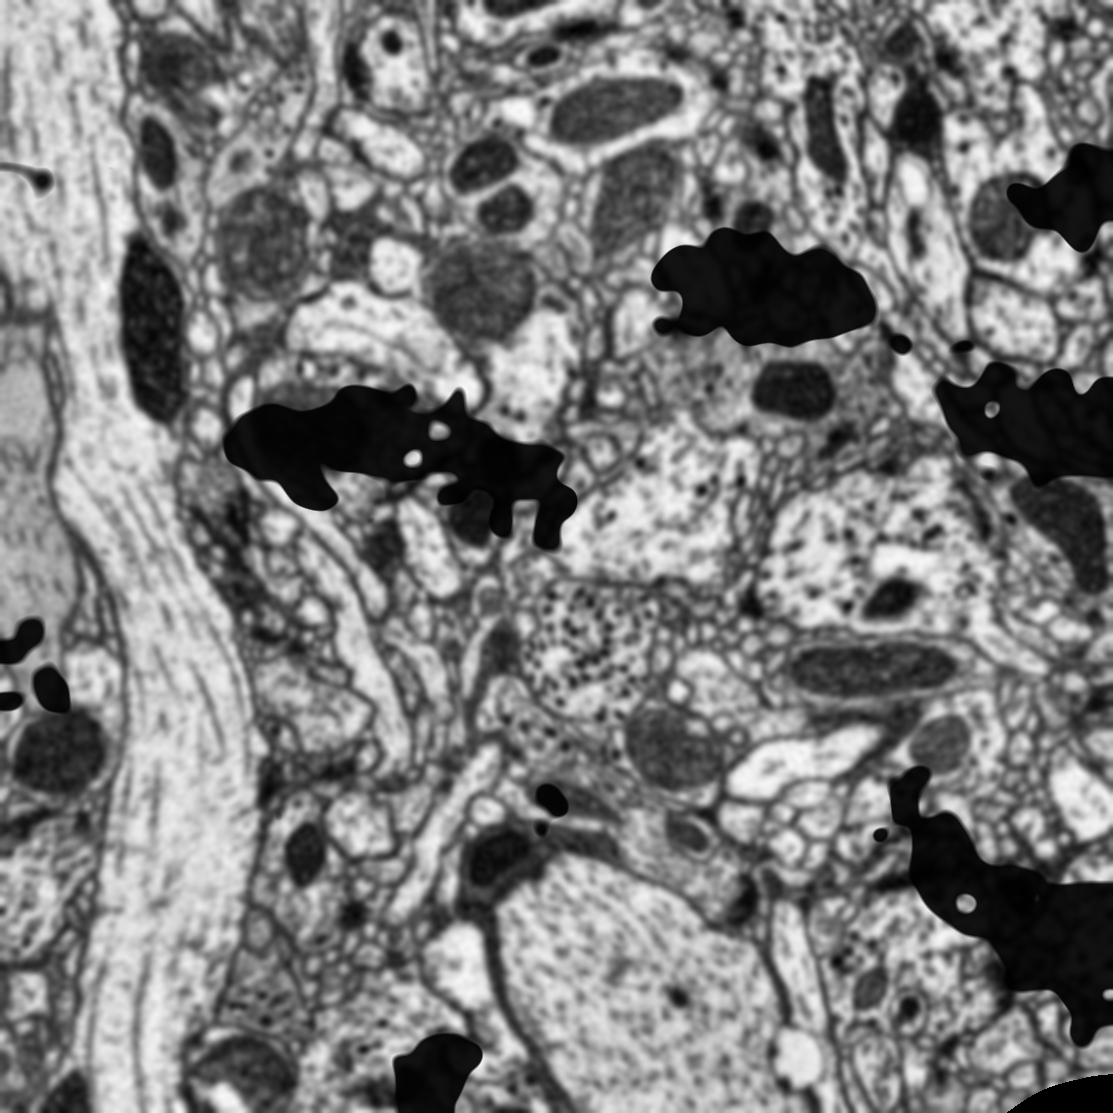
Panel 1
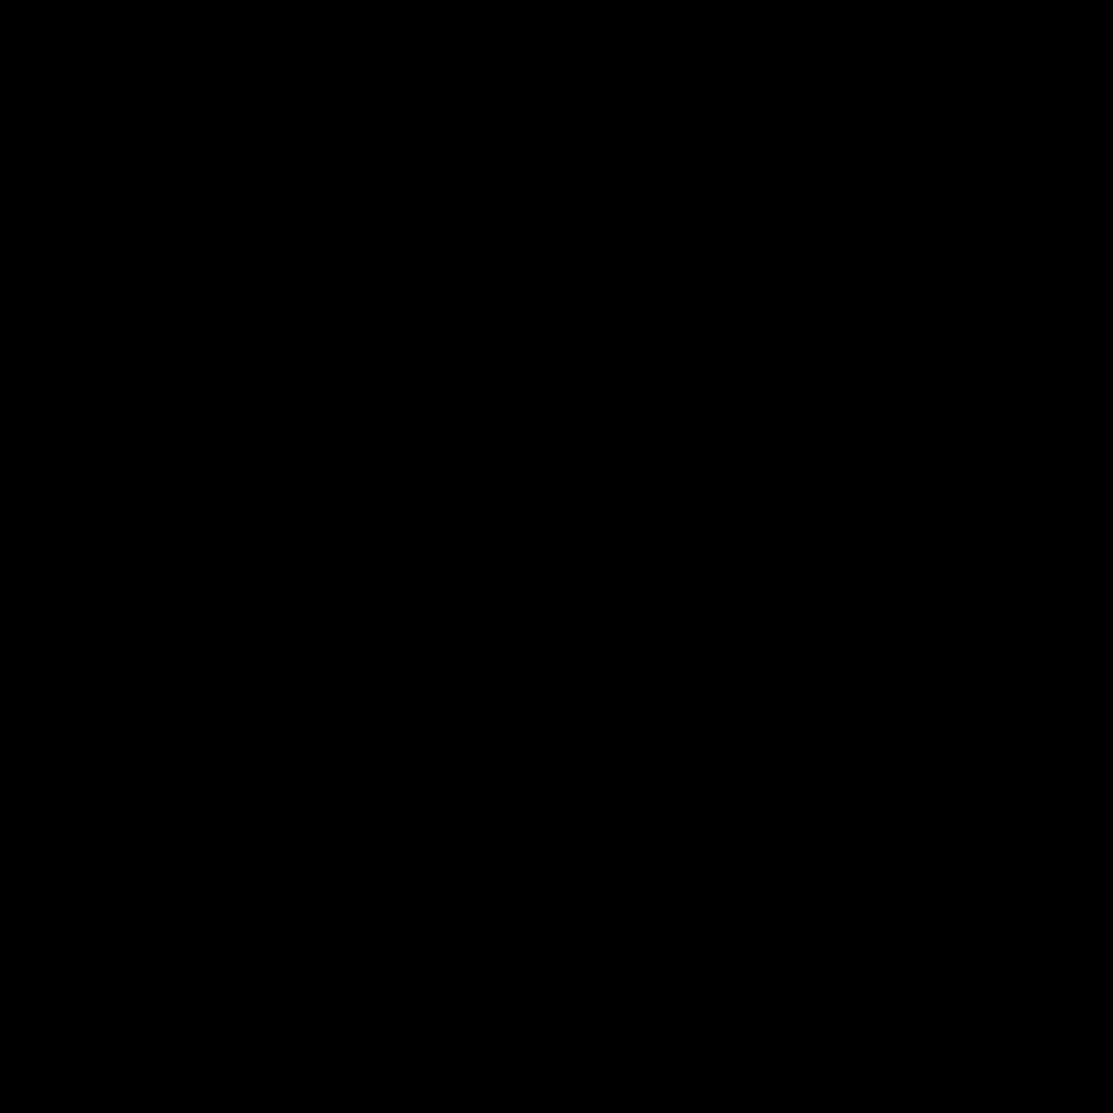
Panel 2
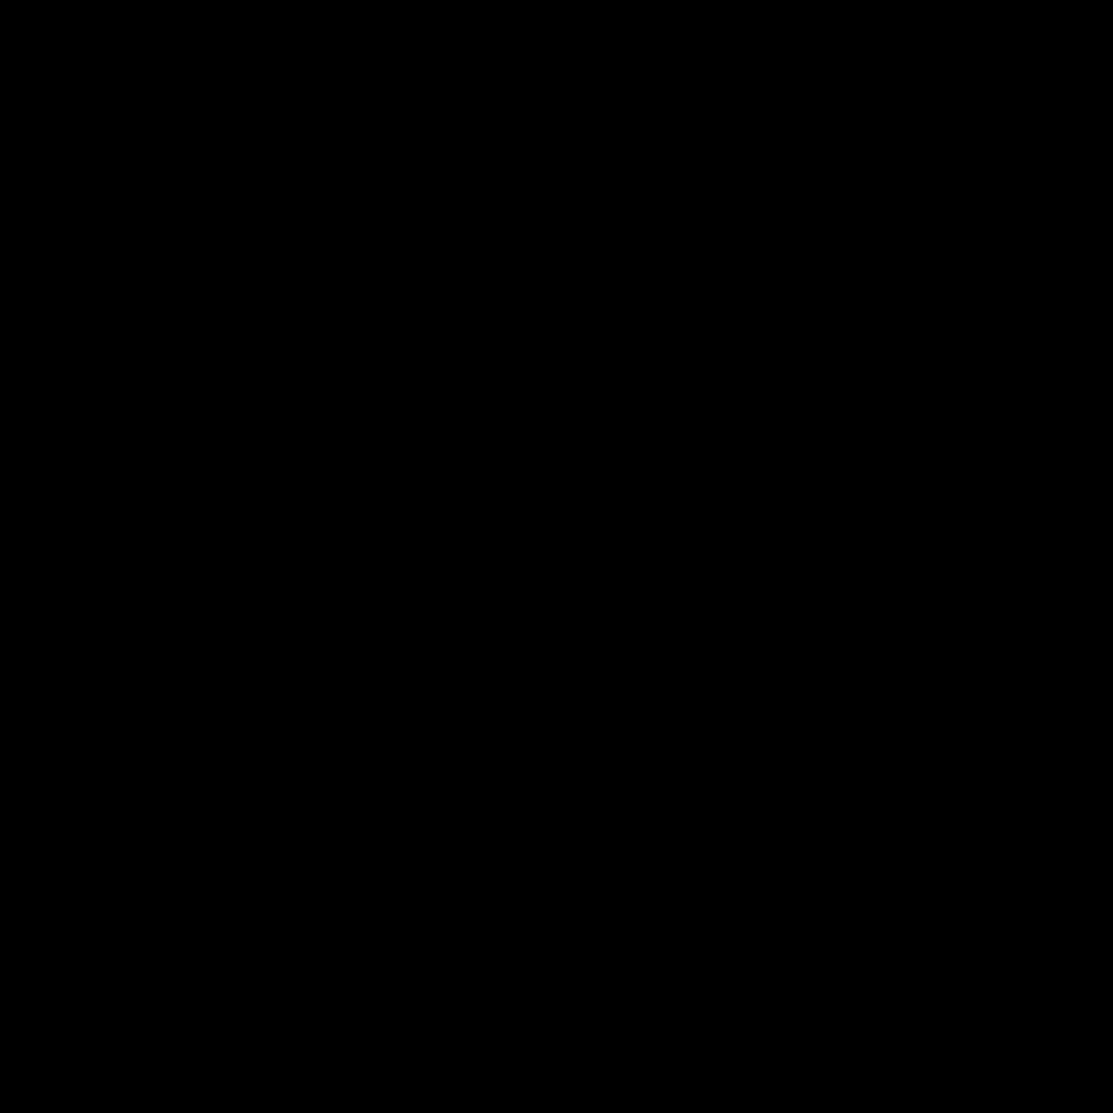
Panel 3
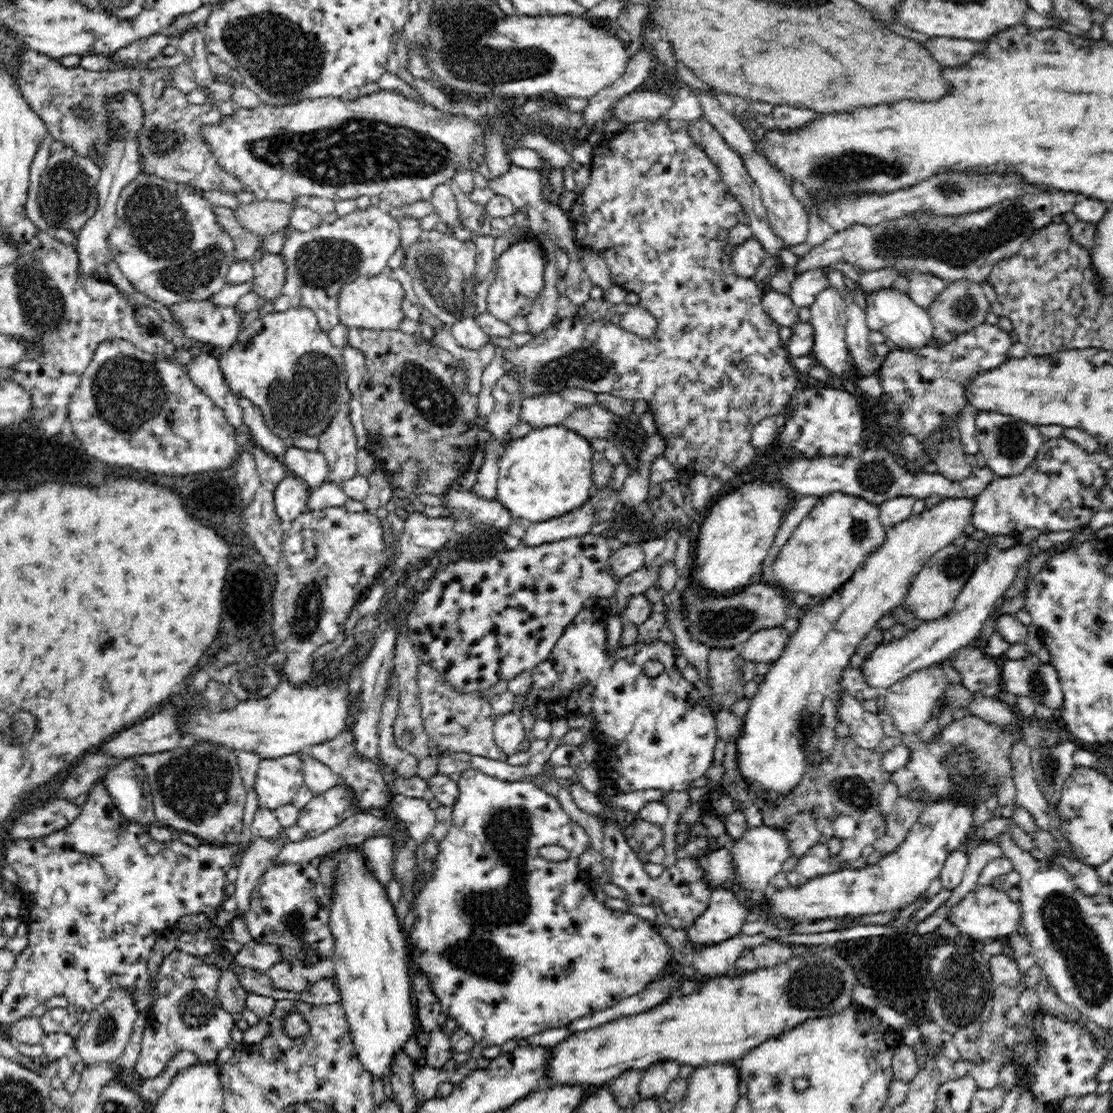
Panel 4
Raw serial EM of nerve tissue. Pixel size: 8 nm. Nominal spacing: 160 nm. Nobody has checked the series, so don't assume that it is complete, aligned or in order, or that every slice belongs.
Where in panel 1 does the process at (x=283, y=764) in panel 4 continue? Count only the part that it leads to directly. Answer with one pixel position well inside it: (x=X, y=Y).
(x=788, y=845)

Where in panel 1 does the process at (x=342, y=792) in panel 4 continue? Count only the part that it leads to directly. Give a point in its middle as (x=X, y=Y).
(x=803, y=795)

